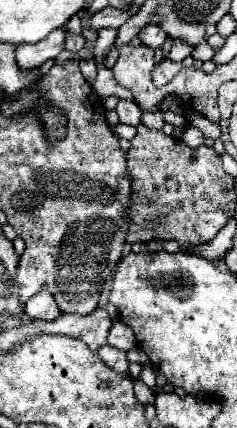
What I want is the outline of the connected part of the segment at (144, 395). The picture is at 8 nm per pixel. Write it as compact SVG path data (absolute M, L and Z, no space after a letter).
M133 379L135 381L135 395L137 395L137 399L143 403L143 405L147 405L147 403L153 403L155 401L155 395L153 395L153 391L141 381L141 379Z

